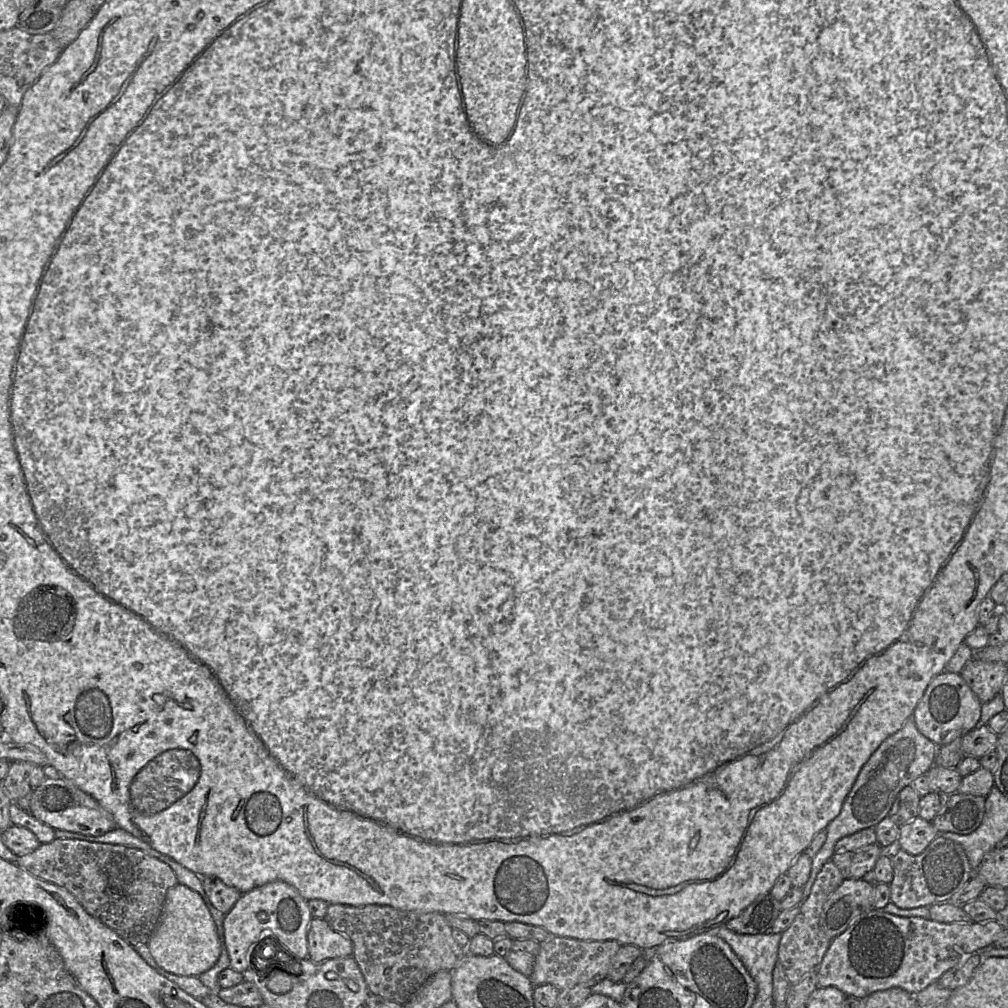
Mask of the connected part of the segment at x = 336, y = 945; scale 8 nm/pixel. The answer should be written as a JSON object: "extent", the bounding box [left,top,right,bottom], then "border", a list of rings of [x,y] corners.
{"extent":[307,918,353,963],"border":[[[312,918],[307,931],[308,958],[322,963],[353,954],[352,941],[333,930],[324,918]]]}

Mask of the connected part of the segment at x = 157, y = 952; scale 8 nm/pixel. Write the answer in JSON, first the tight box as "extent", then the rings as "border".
{"extent":[147,883,221,977],"border":[[[180,883],[168,890],[160,919],[147,944],[155,962],[179,976],[198,977],[212,968],[221,954],[216,925],[202,897]]]}

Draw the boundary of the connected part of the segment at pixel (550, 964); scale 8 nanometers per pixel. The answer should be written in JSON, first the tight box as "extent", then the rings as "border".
{"extent":[529,935,621,991],"border":[[[550,935],[539,945],[539,951],[534,957],[533,972],[529,979],[534,986],[551,984],[559,991],[570,989],[578,984],[592,987],[605,979],[610,969],[611,959],[621,946],[615,940],[586,941],[555,935]]]}

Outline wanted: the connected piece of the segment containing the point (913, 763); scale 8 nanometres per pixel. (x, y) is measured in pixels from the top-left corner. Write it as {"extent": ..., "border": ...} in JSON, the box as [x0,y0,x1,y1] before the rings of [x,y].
{"extent":[797,718,942,907],"border":[[[913,718],[907,719],[900,730],[880,744],[860,770],[840,814],[826,827],[825,843],[812,858],[811,872],[803,886],[802,899],[797,905],[801,907],[801,903],[808,898],[819,871],[835,854],[834,848],[837,841],[860,830],[875,827],[881,822],[888,815],[899,792],[934,766],[939,747],[942,746],[937,746],[919,732]]]}

